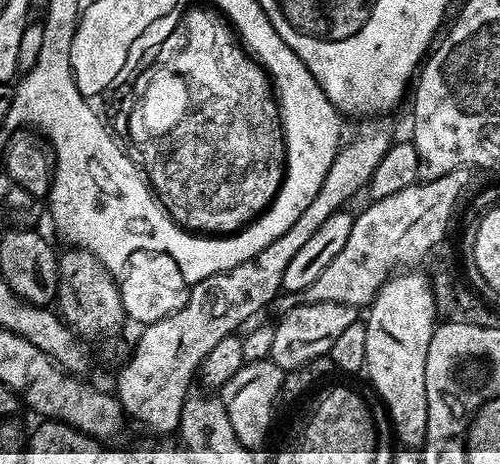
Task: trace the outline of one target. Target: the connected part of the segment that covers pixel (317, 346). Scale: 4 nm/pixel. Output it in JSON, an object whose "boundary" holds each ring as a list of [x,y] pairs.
{"boundary":[[[336,301],[299,302],[298,306],[285,312],[279,319],[282,320],[274,327],[270,359],[276,366],[281,367],[283,372],[288,372],[311,363],[313,359],[329,356],[336,337],[340,337],[340,333],[344,333],[348,325],[359,322],[360,311],[359,308],[349,307]]]}

